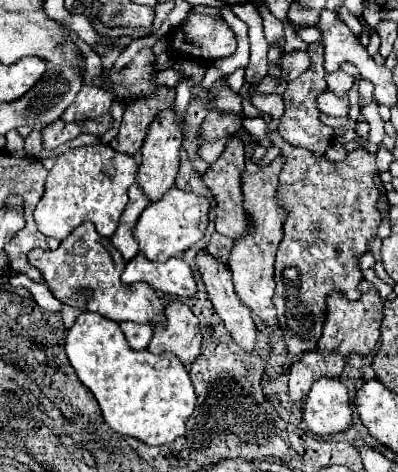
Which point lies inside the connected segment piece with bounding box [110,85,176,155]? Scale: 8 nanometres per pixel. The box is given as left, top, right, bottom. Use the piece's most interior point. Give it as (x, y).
(137, 118)

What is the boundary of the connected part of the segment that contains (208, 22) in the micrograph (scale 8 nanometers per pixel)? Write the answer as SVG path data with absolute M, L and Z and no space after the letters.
M188 15L184 25L176 29L176 37L170 37L170 43L174 51L204 61L216 61L236 51L236 37L228 23L206 15Z

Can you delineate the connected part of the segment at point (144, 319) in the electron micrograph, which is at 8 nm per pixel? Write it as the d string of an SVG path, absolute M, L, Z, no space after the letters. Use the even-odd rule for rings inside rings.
M84 223L76 227L56 251L32 249L28 253L28 261L36 269L40 269L56 299L80 311L96 311L102 317L112 319L116 323L120 321L134 321L148 325L166 323L166 319L156 319L158 315L164 313L164 305L160 301L160 295L152 287L148 287L148 283L124 285L120 281L120 275L124 271L124 259L110 239L98 235L92 223ZM98 289L102 289L102 297L96 297Z

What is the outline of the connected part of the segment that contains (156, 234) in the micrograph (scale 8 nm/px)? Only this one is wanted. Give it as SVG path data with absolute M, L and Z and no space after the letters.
M172 187L160 201L150 203L134 229L134 237L140 243L140 251L150 259L164 263L170 257L176 257L184 251L188 251L194 243L198 243L208 227L208 209L210 201L196 193L186 193L178 187Z

